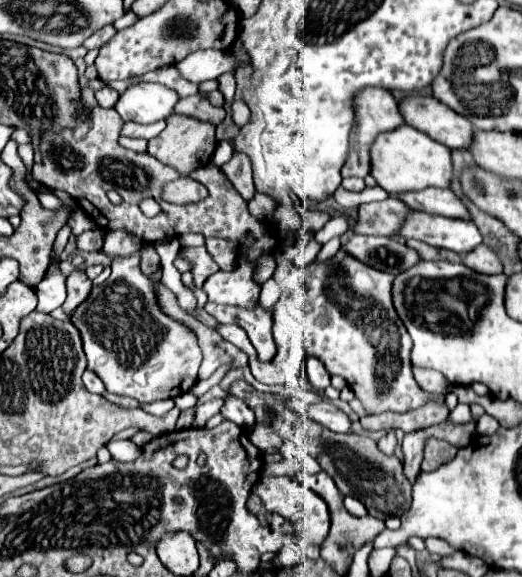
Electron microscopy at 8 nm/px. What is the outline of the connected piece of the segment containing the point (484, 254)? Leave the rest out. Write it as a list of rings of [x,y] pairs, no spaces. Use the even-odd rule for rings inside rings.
[[[485,243],[475,247],[475,251],[463,255],[463,263],[467,267],[471,267],[473,271],[481,271],[481,273],[487,273],[487,275],[503,273],[503,263],[495,255],[495,251],[491,247],[487,247]]]

